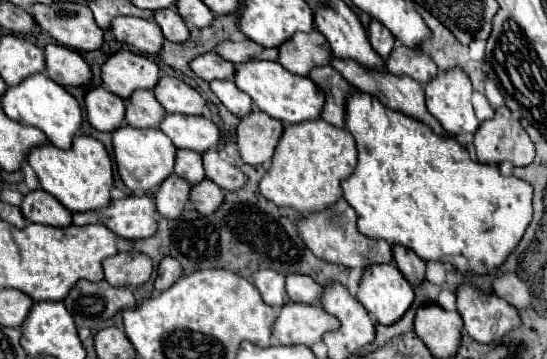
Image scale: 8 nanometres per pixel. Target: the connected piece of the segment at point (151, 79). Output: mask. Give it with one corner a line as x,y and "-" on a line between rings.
118,50
102,66
104,86
120,98
128,98
138,88
152,90
158,84
158,78
158,64
132,50

